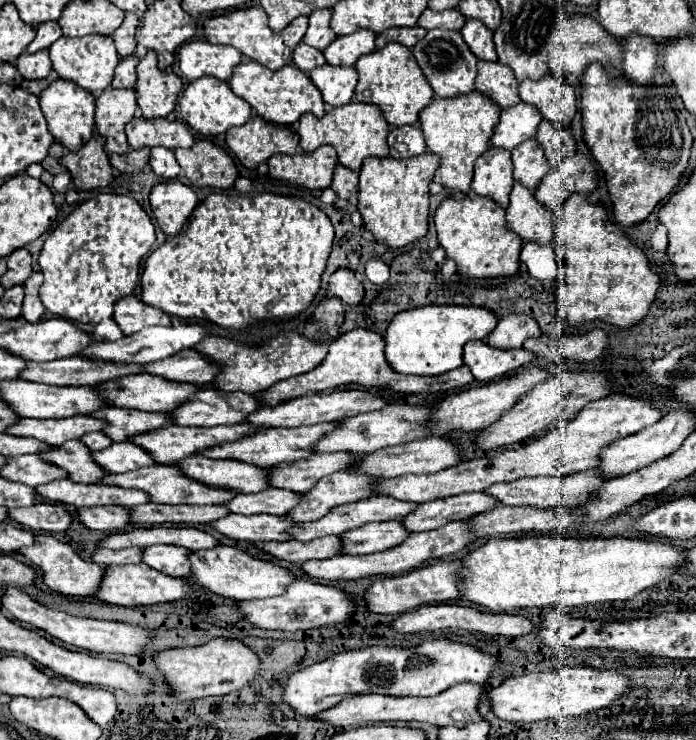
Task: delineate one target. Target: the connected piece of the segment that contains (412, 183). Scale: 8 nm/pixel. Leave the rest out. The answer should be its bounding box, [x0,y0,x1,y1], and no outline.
[358,152,438,248]

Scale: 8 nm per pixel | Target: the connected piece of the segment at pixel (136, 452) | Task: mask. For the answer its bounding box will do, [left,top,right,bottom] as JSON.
[94,442,156,474]

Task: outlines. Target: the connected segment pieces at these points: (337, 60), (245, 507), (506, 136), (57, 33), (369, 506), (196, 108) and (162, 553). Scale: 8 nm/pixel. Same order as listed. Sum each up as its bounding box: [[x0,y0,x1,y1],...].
[[324,28,374,66],[226,488,302,514],[490,102,542,150],[26,20,62,54],[290,496,418,540],[178,76,252,136],[142,546,194,578]]

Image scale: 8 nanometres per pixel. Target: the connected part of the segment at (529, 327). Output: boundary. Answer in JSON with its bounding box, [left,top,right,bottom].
[486,312,538,348]

